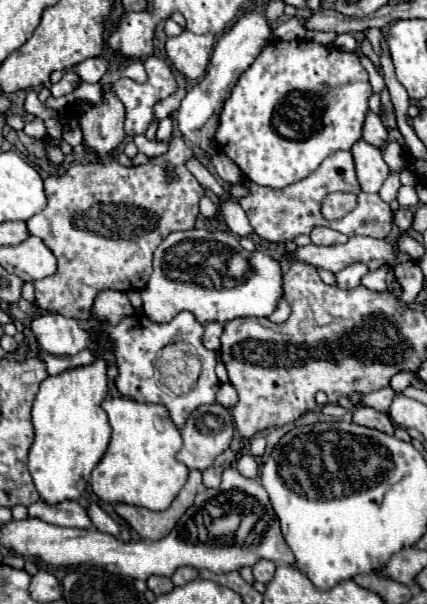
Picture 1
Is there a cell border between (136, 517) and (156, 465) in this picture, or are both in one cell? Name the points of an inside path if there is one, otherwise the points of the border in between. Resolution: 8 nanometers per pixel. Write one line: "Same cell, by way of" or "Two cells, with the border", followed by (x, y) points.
Two cells, with the border (115, 505), (123, 503), (130, 504), (131, 506), (140, 506), (152, 511), (166, 510), (186, 484), (190, 469)

